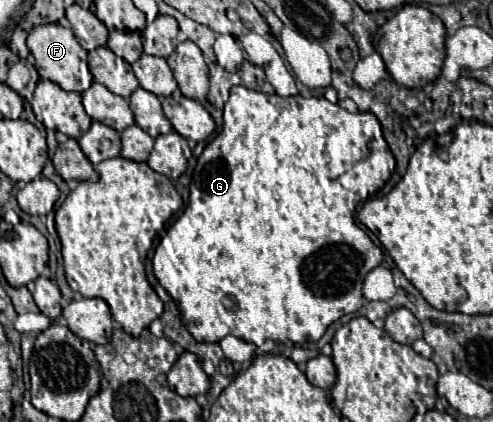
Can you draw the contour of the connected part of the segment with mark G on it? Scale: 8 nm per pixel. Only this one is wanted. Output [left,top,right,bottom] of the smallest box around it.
[154,86,396,346]

